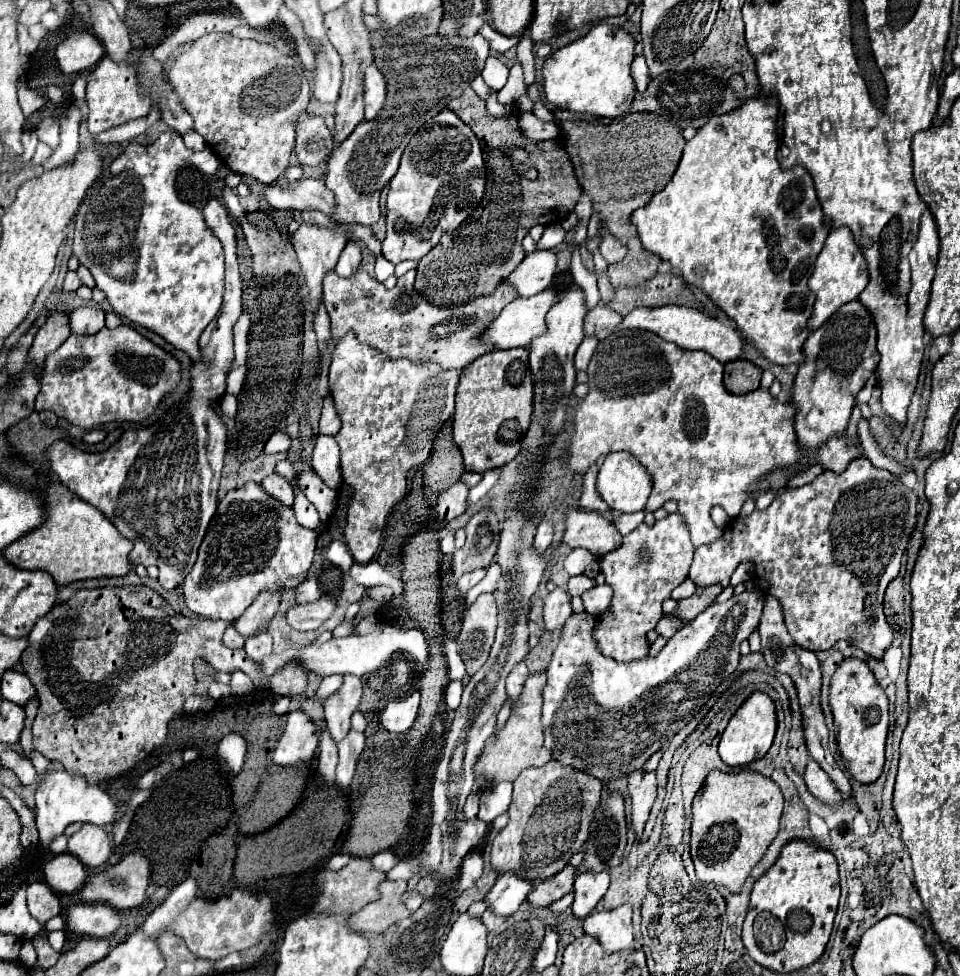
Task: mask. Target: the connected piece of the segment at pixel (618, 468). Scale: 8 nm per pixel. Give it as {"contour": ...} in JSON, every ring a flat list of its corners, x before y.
{"contour":[[616,452,604,458,596,478,596,492,610,508,620,512,644,510,650,490,650,476,634,456]]}

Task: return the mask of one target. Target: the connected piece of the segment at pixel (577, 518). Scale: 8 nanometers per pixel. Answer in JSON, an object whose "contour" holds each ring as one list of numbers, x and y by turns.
{"contour":[[570,508,566,512,566,534,562,544,570,548,586,548,594,556,604,556,622,544,620,532,598,512]]}

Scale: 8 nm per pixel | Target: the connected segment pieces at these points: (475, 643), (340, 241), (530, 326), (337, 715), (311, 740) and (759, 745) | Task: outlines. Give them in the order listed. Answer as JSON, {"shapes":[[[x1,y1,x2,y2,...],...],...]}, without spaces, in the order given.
{"shapes":[[[494,594,478,596,478,600,466,610,462,632,456,638,456,644,470,676,476,674,488,660,496,634,496,614]],[[304,222,291,235,306,284,310,288,310,302,314,310,322,298,322,278,336,266,340,252,348,244,348,232,350,230,344,228,324,228]],[[554,286,546,288,540,294,534,294,530,298,516,298,512,300,502,314,498,316,498,320,484,332,484,340,492,342,494,348,518,348,518,346,528,346,530,340,534,340,536,336,546,332,546,314,548,310,562,298,562,292,556,290]],[[346,674,340,690,324,704,324,718,334,740,342,740,350,730,350,716,358,710,362,700,363,683,360,678]],[[300,708,288,714,288,724,274,750,274,764,302,766,314,758,322,726,308,718]],[[752,692,744,704,736,710,736,714,730,718,722,740,720,740,720,756,728,766,744,766,754,760,760,760,772,746,774,736,778,728,778,718,776,718,776,704,766,692]]]}

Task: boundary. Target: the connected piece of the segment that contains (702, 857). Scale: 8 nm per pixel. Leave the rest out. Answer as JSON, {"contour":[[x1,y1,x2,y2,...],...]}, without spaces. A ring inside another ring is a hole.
{"contour":[[710,770,702,788,696,792,692,802,692,824,690,824,690,856,696,866,696,876,704,876,704,882,726,886,730,892,740,892,744,880,756,862,764,856,766,848,778,834,778,822,782,816,784,796,780,788,766,776,754,770,742,770,738,774,726,774]]}

